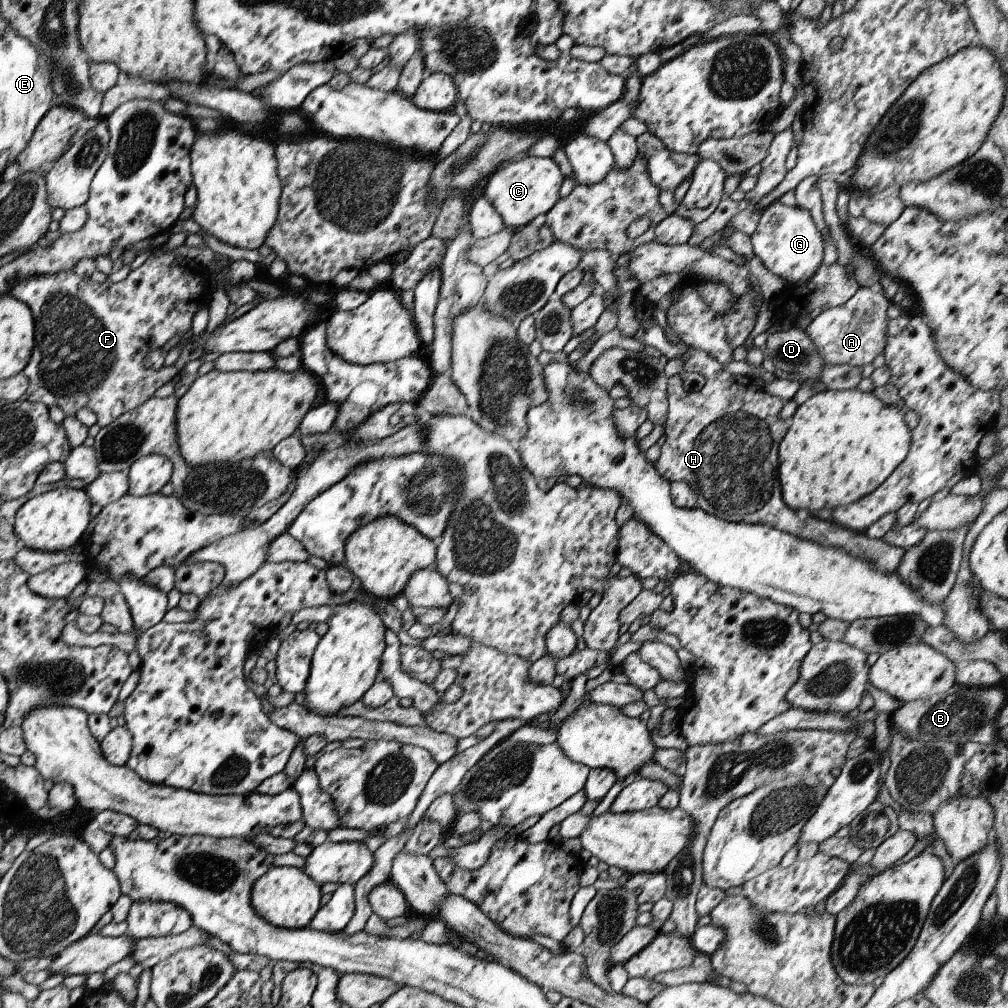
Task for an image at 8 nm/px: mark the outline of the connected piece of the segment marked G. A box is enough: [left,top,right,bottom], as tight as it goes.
[751,200,824,284]

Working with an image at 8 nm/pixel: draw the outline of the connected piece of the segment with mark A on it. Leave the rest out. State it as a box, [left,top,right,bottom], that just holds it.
[805,283,892,367]

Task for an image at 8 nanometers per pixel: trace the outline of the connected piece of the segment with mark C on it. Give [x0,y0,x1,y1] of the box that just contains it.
[483,157,564,229]

